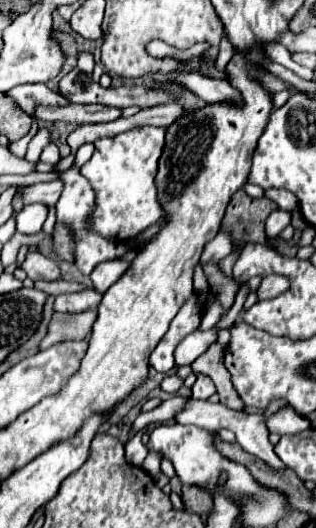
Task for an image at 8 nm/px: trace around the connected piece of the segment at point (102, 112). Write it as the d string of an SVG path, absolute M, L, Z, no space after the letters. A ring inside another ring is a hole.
M68 102L66 106L50 108L50 106L38 106L36 108L36 118L46 120L46 122L56 122L64 120L70 124L104 124L104 122L114 122L122 116L120 108L112 106L100 106L100 104L74 104Z

